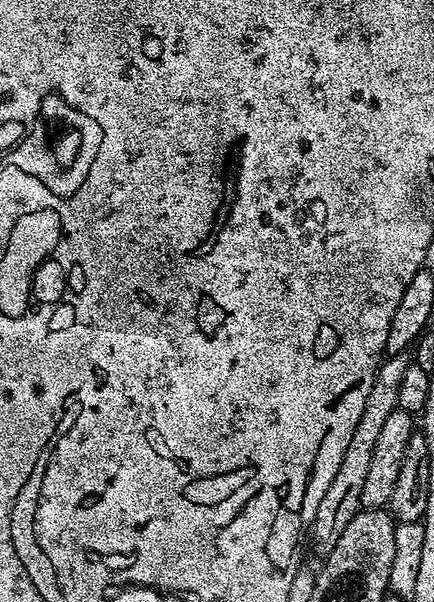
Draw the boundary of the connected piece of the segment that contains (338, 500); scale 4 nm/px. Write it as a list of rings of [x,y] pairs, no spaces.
[[[409,350],[387,356],[376,371],[374,385],[370,387],[370,394],[366,397],[366,406],[359,417],[359,423],[355,426],[354,433],[346,445],[346,451],[342,455],[342,462],[338,467],[334,479],[330,481],[330,488],[326,489],[321,504],[318,505],[318,512],[315,513],[315,521],[310,524],[308,531],[309,538],[316,552],[320,555],[327,555],[330,549],[337,544],[338,538],[362,509],[361,499],[363,486],[366,485],[367,474],[370,473],[371,458],[374,455],[374,447],[377,445],[379,431],[386,425],[386,420],[392,412],[399,410],[397,405],[399,386],[402,385],[403,376],[406,370],[412,366],[413,354]]]

